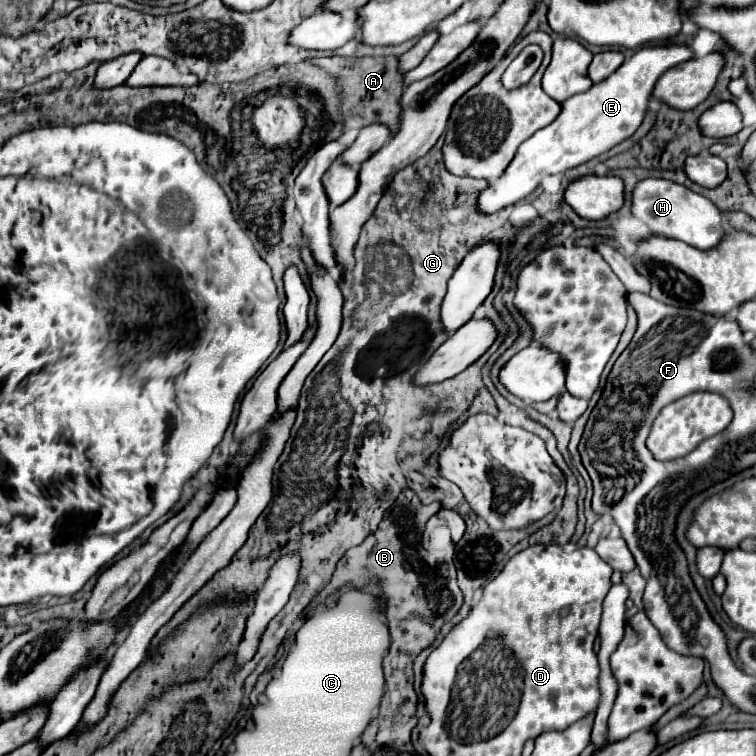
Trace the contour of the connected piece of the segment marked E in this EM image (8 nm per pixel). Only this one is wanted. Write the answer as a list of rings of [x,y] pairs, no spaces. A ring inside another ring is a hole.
[[[687,45],[643,47],[629,61],[625,61],[621,69],[613,73],[613,77],[607,77],[601,85],[593,85],[589,91],[565,101],[559,117],[523,141],[505,173],[497,181],[491,181],[489,189],[479,195],[479,209],[483,213],[495,213],[507,205],[513,205],[527,197],[545,175],[565,173],[567,169],[587,163],[589,159],[629,139],[647,113],[649,95],[653,93],[661,73],[691,57],[693,53]]]

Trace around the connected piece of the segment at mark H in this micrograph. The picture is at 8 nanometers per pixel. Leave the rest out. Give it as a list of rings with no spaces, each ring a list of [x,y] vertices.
[[[645,179],[633,191],[633,215],[647,223],[655,233],[685,241],[697,249],[713,249],[729,233],[723,227],[721,211],[699,193],[665,179]]]

